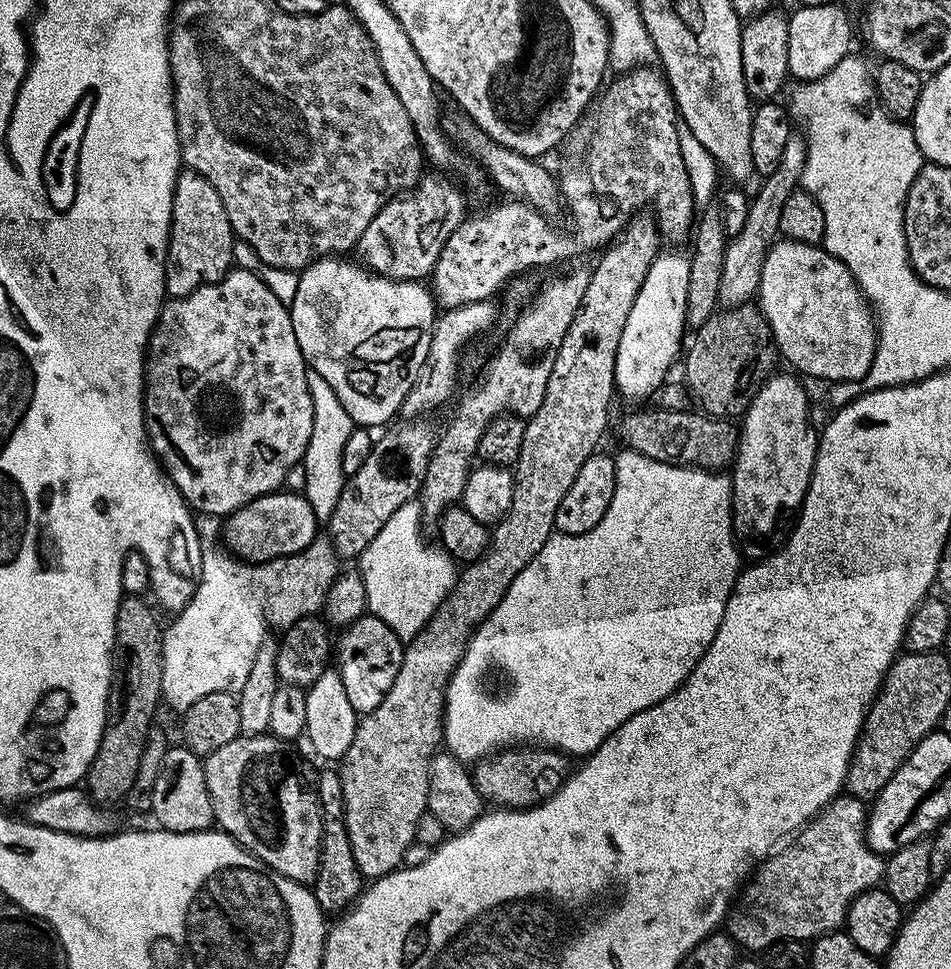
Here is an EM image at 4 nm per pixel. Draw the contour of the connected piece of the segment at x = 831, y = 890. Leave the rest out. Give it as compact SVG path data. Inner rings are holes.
M841 794L819 814L813 816L795 833L794 839L788 842L793 844L785 843L779 850L773 851L751 873L750 879L743 885L744 893L742 888L726 913L727 935L731 936L741 949L753 948L754 951L763 953L779 940L812 942L819 936L837 931L847 921L848 908L854 898L870 888L877 887L884 879L885 861L881 853L875 852L868 844L868 814L869 809L865 801Z

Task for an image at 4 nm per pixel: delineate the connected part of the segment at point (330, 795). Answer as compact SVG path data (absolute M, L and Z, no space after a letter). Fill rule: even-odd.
M321 767L316 777L316 793L320 799L320 817L324 833L320 839L320 869L314 881L314 891L321 912L331 914L347 909L349 905L359 900L360 893L366 887L366 880L360 875L358 866L354 862L354 850L350 846L350 834L346 830L342 778L335 767L324 767L328 768Z

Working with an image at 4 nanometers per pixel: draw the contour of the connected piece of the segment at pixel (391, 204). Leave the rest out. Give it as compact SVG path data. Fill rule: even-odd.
M428 174L421 175L415 188L405 191L403 194L397 195L395 198L388 201L388 203L382 206L382 210L376 212L376 217L370 222L370 226L366 226L366 230L361 234L360 240L354 245L355 251L360 251L359 259L362 261L364 268L371 270L379 276L384 276L387 279L392 280L411 280L411 281L423 281L425 278L431 277L432 271L435 268L435 263L438 262L439 254L442 252L443 246L446 244L446 240L450 238L450 234L454 233L454 230L460 224L466 216L464 211L464 196L447 180L447 175L436 174L440 176L428 176Z

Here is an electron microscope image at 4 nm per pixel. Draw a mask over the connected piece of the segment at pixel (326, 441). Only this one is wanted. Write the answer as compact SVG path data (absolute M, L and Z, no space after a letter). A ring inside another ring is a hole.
M310 369L306 370L307 388L310 390L311 402L314 406L314 426L311 427L310 442L304 451L302 469L304 468L304 488L302 494L310 502L317 523L326 524L333 516L334 507L344 488L345 475L342 470L342 450L345 449L346 439L352 433L354 423L342 406L330 384Z

